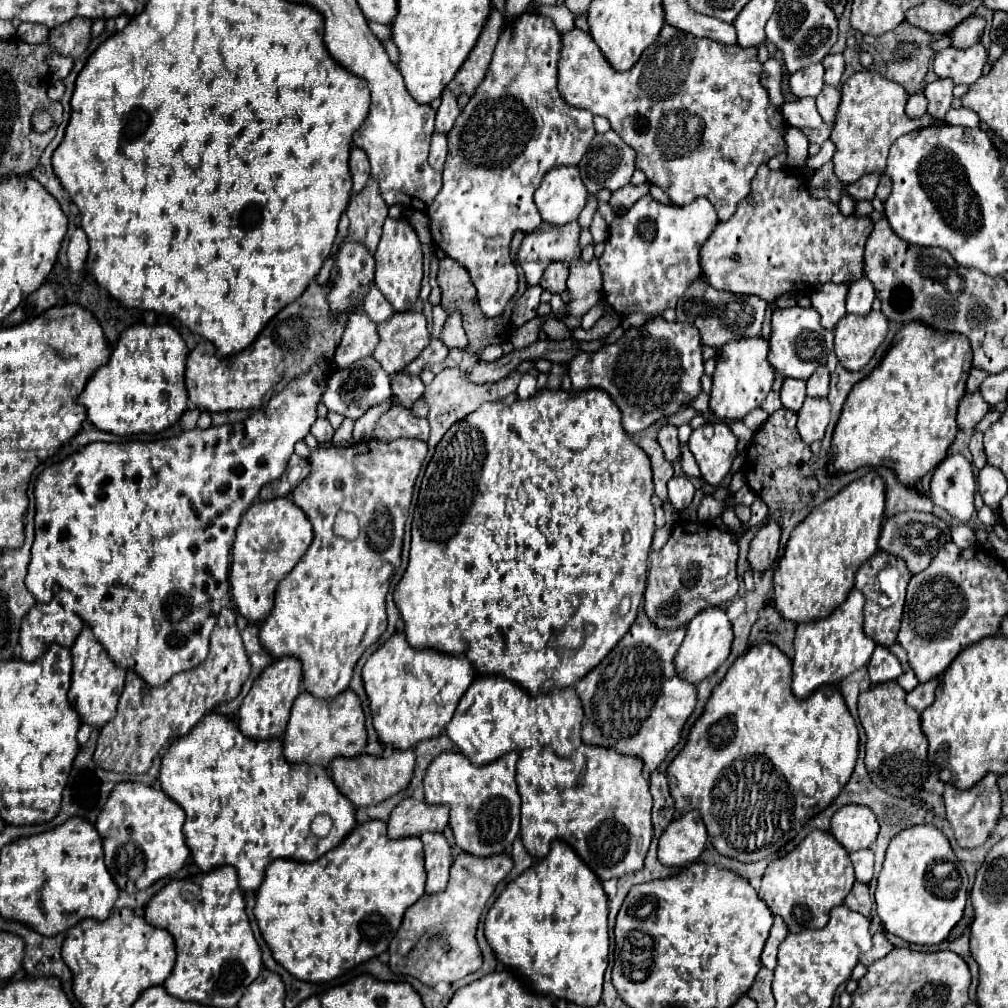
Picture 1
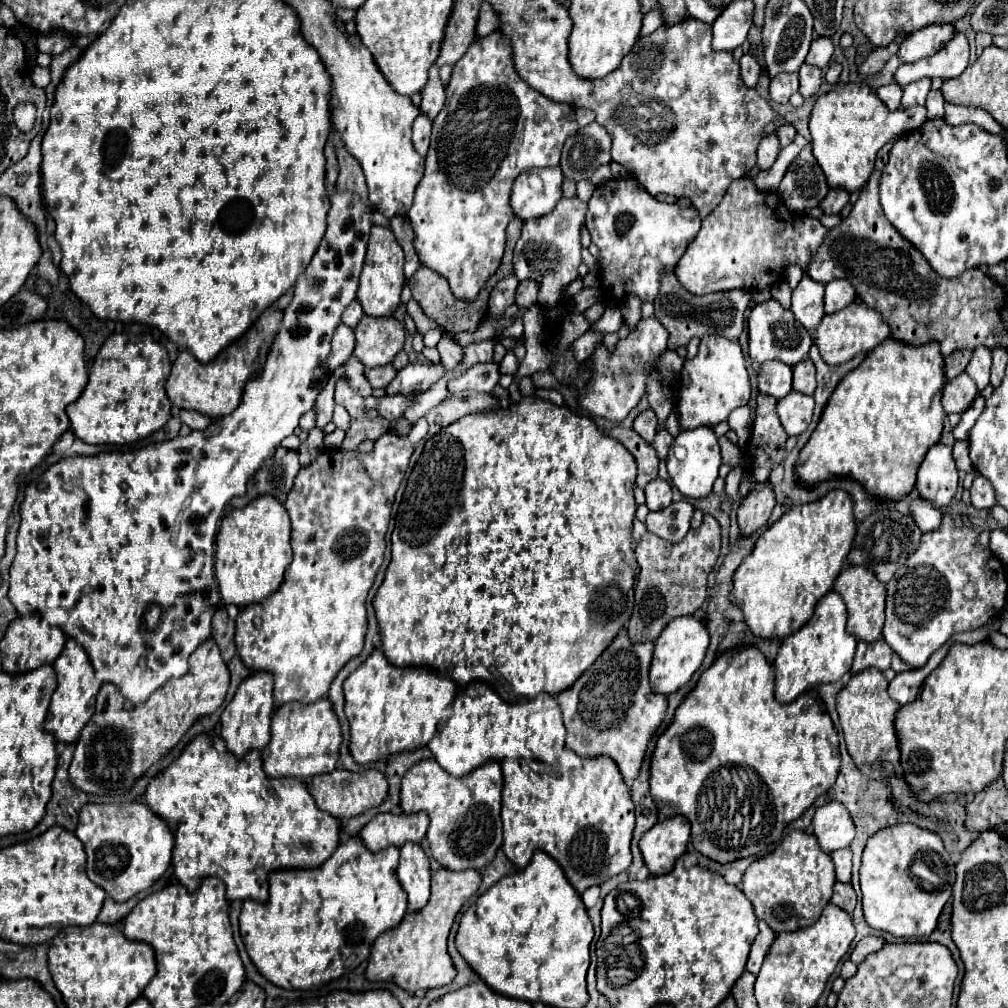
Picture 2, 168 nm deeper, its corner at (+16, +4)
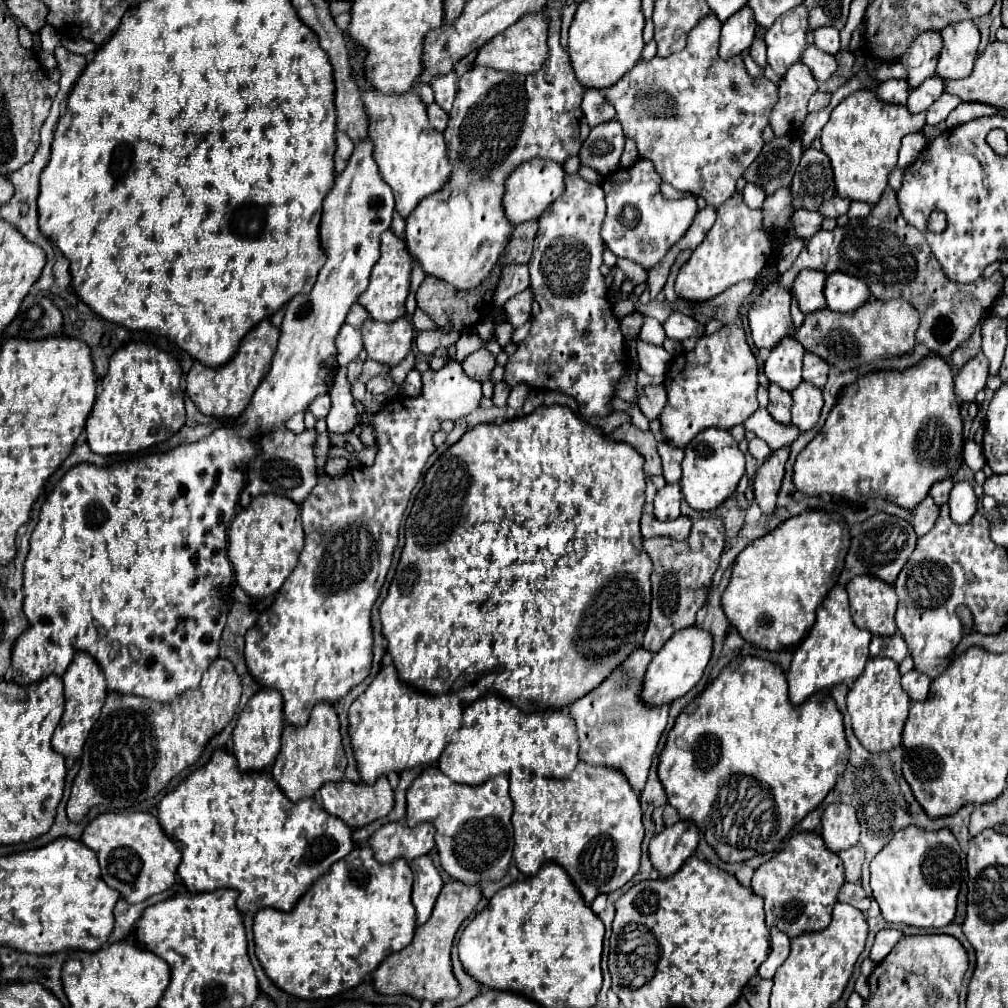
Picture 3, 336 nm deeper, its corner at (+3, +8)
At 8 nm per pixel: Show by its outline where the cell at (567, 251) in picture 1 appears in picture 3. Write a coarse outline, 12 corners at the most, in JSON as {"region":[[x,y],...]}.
{"region":[[565,175],[529,261],[541,313],[503,381],[613,413],[625,337],[601,185]]}

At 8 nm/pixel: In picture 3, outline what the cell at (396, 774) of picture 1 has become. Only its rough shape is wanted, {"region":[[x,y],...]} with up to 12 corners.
{"region":[[387,777],[319,789],[323,809],[349,827],[369,825],[393,809]]}

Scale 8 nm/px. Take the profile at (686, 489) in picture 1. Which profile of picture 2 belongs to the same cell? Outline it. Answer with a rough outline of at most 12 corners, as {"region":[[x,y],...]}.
{"region":[[664,479],[646,485],[650,511],[666,509],[672,503],[672,487]]}

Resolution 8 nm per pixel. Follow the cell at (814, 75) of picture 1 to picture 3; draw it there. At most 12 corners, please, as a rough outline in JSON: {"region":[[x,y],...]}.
{"region":[[801,61],[779,81],[775,137],[801,131],[817,81]]}

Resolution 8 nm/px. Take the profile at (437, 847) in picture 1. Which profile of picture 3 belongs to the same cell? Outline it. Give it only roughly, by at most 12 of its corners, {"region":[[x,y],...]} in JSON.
{"region":[[429,855],[409,863],[417,925],[431,917],[443,881]]}

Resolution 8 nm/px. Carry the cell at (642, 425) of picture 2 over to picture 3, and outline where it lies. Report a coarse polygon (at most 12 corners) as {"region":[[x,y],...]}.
{"region":[[663,385],[639,391],[639,409],[657,419],[667,405]]}

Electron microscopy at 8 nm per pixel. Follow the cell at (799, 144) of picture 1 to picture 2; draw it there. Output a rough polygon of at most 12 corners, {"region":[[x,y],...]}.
{"region":[[766,135],[758,147],[758,167],[770,169],[780,153],[778,137]]}

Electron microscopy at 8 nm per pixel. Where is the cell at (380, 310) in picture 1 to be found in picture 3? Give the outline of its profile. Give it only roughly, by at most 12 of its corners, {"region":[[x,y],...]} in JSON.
{"region":[[359,303],[349,309],[347,323],[359,329],[369,313]]}

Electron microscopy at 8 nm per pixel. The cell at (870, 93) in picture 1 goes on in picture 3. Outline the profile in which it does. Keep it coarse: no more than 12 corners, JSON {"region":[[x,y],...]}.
{"region":[[855,91],[821,145],[837,195],[875,205],[925,113]]}

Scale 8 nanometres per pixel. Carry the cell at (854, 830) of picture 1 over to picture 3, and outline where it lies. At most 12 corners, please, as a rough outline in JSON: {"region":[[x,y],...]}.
{"region":[[831,803],[821,817],[823,841],[839,853],[859,843],[853,805]]}

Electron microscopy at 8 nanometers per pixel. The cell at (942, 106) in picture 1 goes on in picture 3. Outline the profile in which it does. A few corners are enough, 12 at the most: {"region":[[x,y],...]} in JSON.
{"region":[[939,77],[925,79],[909,93],[909,113],[927,111],[943,93]]}

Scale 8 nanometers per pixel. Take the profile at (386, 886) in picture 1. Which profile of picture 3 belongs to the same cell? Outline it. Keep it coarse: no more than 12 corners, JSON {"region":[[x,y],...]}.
{"region":[[357,845],[293,911],[259,909],[255,955],[329,999],[415,933],[413,873]]}

